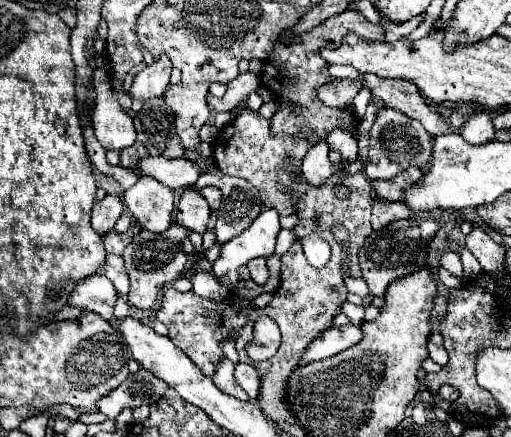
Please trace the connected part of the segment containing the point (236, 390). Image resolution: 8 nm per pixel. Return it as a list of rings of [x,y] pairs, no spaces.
[[[223,358],[223,360],[219,360],[219,364],[215,366],[215,372],[213,372],[213,382],[215,382],[215,386],[219,386],[225,394],[231,394],[231,396],[235,396],[235,398],[239,398],[239,400],[249,400],[249,396],[247,396],[247,392],[243,392],[243,388],[239,388],[239,384],[235,382],[235,378],[233,378],[233,368],[235,368],[235,364],[229,360],[229,358]]]

